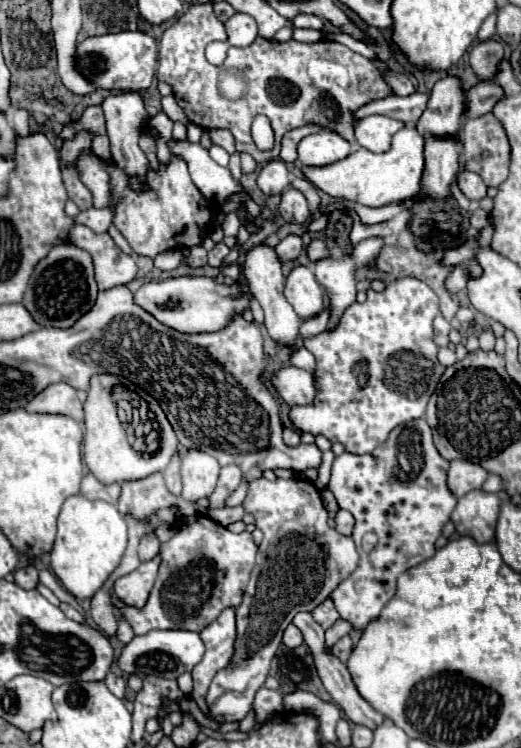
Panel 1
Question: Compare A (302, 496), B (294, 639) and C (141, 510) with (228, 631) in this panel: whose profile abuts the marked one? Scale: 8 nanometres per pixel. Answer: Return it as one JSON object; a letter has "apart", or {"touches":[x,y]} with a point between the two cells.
{"A":{"touches":[225,666]},"B":"apart","C":"apart"}

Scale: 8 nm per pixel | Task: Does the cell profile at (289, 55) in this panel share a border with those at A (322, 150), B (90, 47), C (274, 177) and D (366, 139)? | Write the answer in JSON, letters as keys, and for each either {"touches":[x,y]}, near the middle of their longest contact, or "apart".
{"A":{"touches":[339,135]},"B":{"touches":[156,59]},"C":{"touches":[269,160]},"D":{"touches":[354,133]}}

